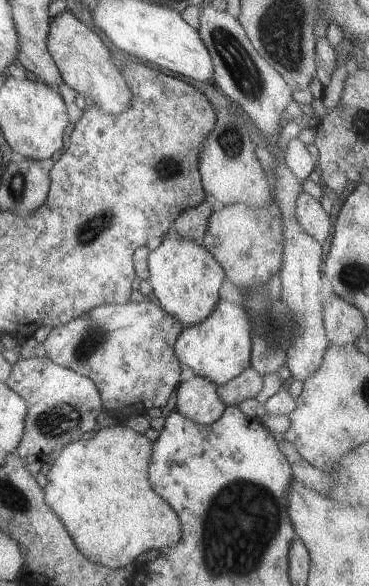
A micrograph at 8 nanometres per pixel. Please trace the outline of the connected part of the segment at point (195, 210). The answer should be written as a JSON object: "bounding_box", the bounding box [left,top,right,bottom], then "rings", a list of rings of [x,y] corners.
{"bounding_box":[175,200,213,242],"rings":[[[204,200],[197,206],[185,209],[175,220],[175,230],[182,237],[201,242],[207,232],[208,222],[213,210]]]}

